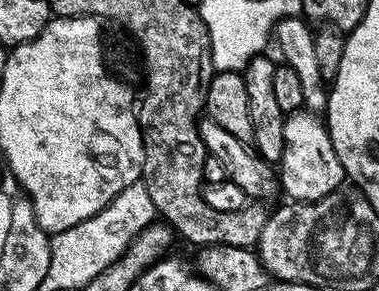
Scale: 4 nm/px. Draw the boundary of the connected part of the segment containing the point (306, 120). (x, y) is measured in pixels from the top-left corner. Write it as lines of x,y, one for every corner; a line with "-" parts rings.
304,108
287,115
285,152
277,163
277,169
282,193
297,202
321,200
344,185
343,165
341,160
337,160
337,152
333,152
333,140
329,140
329,132
318,113

